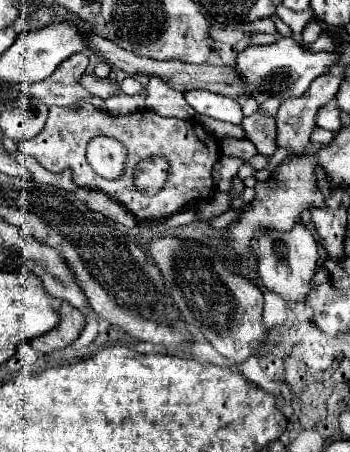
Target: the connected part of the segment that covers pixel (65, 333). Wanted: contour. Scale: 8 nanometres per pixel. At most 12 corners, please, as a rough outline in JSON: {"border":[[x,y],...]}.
{"border":[[67,301],[59,323],[31,339],[39,353],[65,349],[85,327],[85,315]]}

